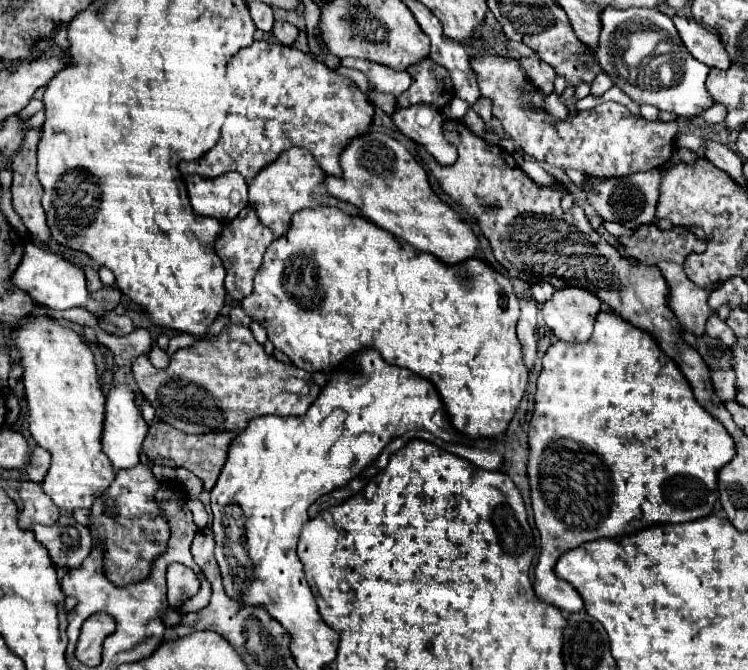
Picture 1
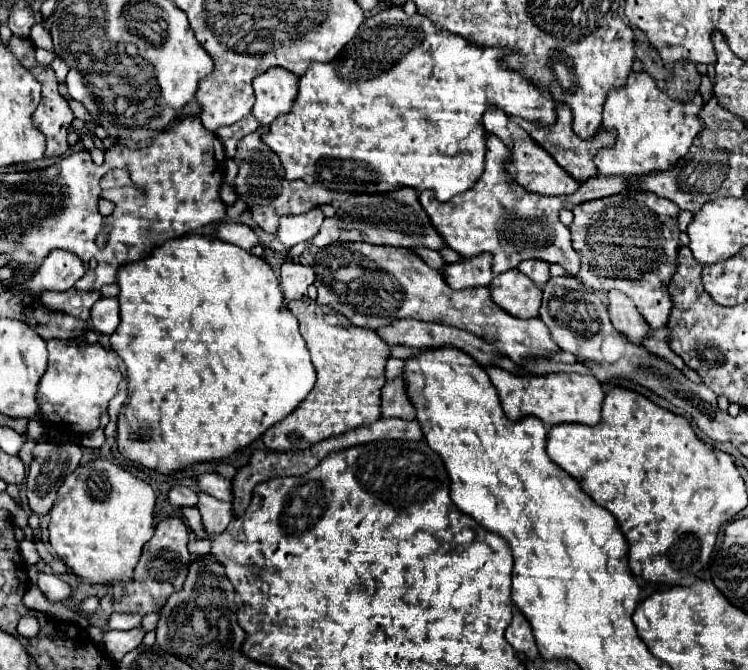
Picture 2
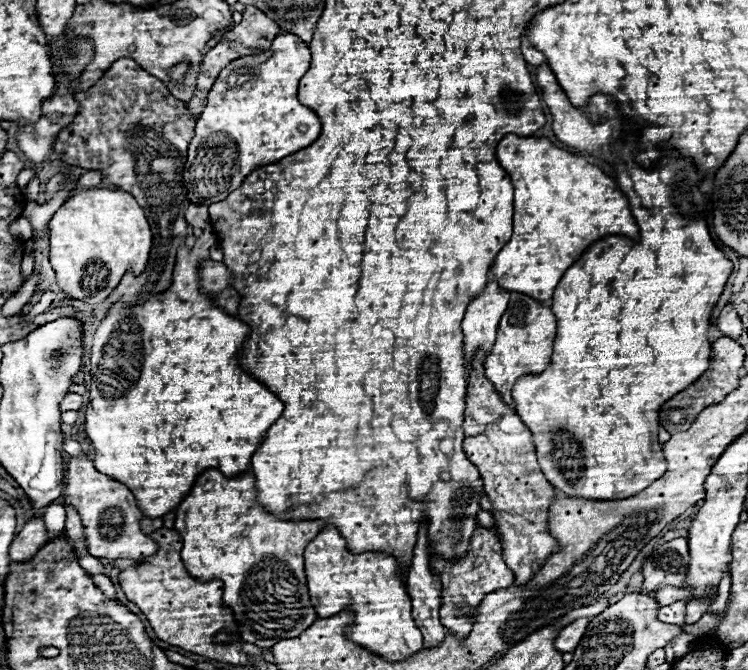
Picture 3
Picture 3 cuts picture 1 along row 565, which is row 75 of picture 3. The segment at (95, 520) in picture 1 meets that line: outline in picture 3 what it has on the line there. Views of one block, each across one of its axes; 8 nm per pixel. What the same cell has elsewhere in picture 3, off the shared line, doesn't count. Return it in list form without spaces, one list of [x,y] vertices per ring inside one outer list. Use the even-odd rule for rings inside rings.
[[[130,58],[116,60],[90,90],[78,92],[76,100],[80,102],[78,114],[76,114],[74,122],[60,132],[60,136],[54,144],[54,152],[66,164],[88,168],[88,170],[100,170],[104,176],[104,182],[108,182],[116,188],[122,188],[124,192],[130,192],[138,200],[138,204],[144,208],[146,218],[152,228],[152,234],[154,234],[148,264],[140,276],[124,274],[124,278],[120,280],[116,290],[110,294],[110,306],[118,300],[122,300],[126,304],[144,304],[150,296],[154,296],[156,292],[162,292],[170,286],[170,276],[172,276],[174,262],[176,262],[176,250],[186,240],[188,224],[184,220],[184,212],[186,212],[190,200],[188,200],[186,188],[182,184],[182,172],[184,172],[186,150],[194,136],[196,116],[192,116],[188,112],[184,102],[176,100],[170,94],[170,90],[166,88],[166,84],[162,80],[156,80],[154,76],[150,76],[144,68],[140,68]]]

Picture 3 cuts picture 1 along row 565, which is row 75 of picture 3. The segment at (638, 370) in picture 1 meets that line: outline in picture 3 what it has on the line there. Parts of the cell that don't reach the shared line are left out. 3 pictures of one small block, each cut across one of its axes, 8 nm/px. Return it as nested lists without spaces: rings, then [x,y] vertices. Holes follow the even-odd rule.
[[[546,62],[538,66],[536,80],[550,108],[556,138],[614,168],[616,182],[630,200],[640,232],[638,238],[610,234],[596,240],[566,270],[552,296],[558,332],[550,364],[542,374],[520,376],[512,388],[512,398],[516,414],[532,432],[540,468],[552,486],[560,488],[566,496],[620,500],[642,492],[666,472],[658,444],[658,410],[668,398],[688,388],[706,372],[710,362],[710,314],[732,272],[732,262],[710,238],[706,198],[700,192],[702,172],[696,170],[692,158],[666,148],[656,166],[644,168],[634,160],[642,126],[630,126],[632,120],[622,116],[612,96],[596,94],[584,108],[572,106]],[[590,116],[598,116],[600,122],[594,124]]]

